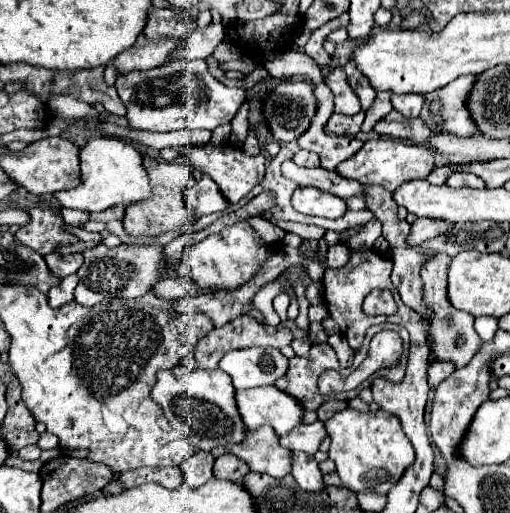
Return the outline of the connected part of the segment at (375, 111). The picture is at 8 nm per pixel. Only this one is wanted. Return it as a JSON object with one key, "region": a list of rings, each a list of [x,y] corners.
{"region":[[[386,91],[376,93],[374,103],[372,103],[370,109],[366,111],[366,117],[362,123],[361,131],[364,131],[364,133],[372,131],[376,123],[378,123],[382,117],[386,117],[390,111],[392,111],[390,93],[386,93]]]}

